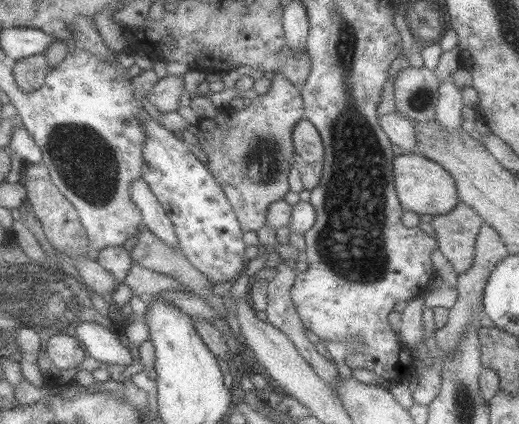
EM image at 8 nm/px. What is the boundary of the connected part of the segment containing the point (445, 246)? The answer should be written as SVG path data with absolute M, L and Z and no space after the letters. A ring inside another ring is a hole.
M460 201L448 214L433 215L438 248L461 275L471 268L475 258L477 235L484 224L479 214Z

